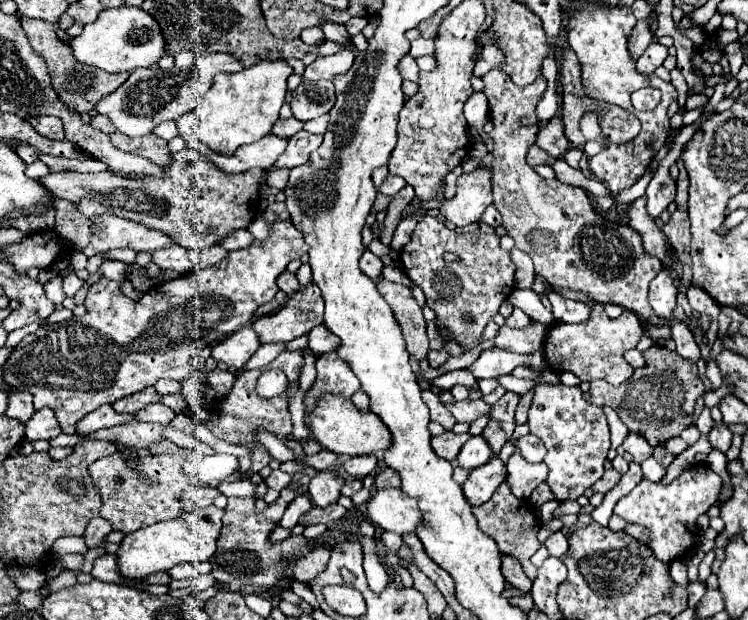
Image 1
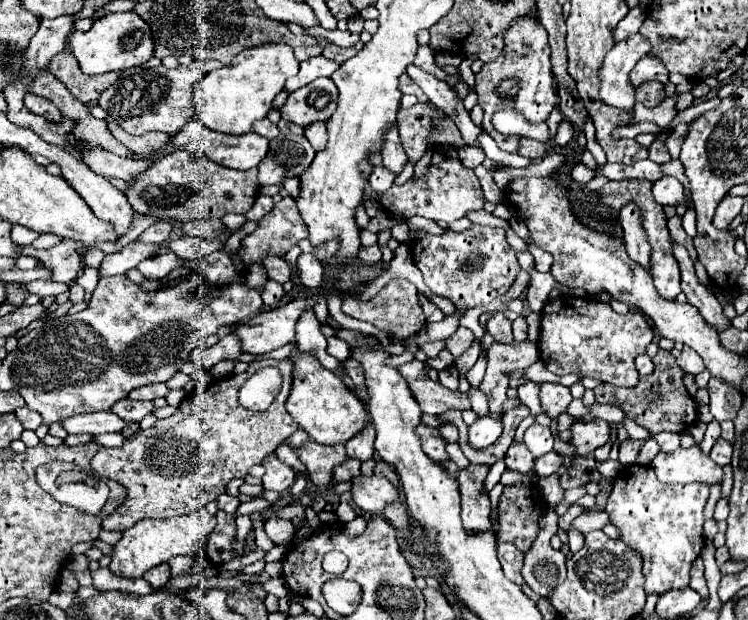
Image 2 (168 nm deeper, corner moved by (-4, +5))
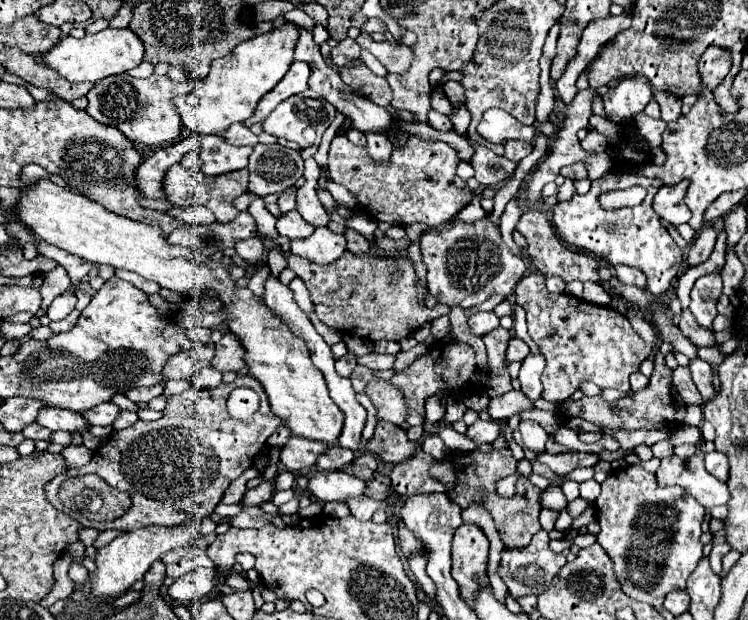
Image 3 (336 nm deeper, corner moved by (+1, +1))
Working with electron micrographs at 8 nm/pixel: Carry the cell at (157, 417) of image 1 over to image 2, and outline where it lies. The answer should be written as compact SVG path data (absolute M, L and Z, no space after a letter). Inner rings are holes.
M124 398L124 400L118 400L110 412L116 414L116 416L122 416L122 420L126 422L140 422L146 414L150 414L154 410L152 402L136 402L136 400L130 400L130 398Z

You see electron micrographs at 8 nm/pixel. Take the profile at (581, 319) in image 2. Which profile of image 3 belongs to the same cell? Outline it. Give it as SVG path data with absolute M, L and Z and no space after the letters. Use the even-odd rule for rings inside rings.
M543 274L525 276L515 288L515 300L525 308L529 336L537 342L541 354L547 360L541 376L545 400L567 400L583 380L601 388L615 388L621 392L631 390L629 376L639 370L653 346L633 330L627 316L621 316L607 306L589 304L565 292L551 294L545 288Z

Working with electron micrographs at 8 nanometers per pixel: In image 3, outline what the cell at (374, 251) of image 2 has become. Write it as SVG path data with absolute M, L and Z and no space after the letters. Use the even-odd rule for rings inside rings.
M347 230L345 232L345 238L347 238L347 250L357 254L357 256L363 256L363 254L369 254L369 242L355 230Z

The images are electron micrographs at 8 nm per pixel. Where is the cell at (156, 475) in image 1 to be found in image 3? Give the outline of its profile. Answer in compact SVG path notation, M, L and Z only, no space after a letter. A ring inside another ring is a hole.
M245 374L231 384L221 384L217 388L189 388L183 394L171 396L163 418L155 422L137 420L133 426L113 432L109 442L93 454L89 464L71 468L67 474L97 474L105 482L111 482L111 486L131 494L133 506L125 512L125 516L113 522L93 521L87 527L97 528L101 532L127 532L145 524L175 526L189 518L209 516L219 504L229 482L239 478L253 464L267 438L281 424L283 422L269 406L263 384L251 374ZM237 386L255 388L261 396L259 412L255 412L251 420L233 420L227 414L225 402Z

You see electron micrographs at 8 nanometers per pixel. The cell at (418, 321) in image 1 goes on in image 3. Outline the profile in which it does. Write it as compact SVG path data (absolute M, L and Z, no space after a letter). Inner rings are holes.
M345 252L339 260L319 266L299 256L289 256L289 268L305 282L311 292L311 300L315 304L317 318L339 330L351 332L359 338L367 338L371 342L393 340L411 336L417 328L421 328L427 320L435 320L439 316L449 314L449 306L421 308L415 294L417 274L407 258L387 258L387 256L355 256Z

